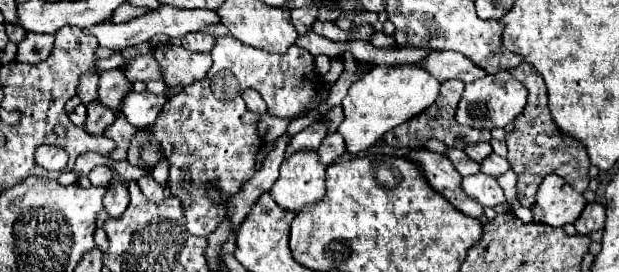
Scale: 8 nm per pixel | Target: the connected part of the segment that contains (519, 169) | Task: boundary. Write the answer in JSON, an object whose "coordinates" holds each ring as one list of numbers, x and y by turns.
{"coordinates":[[525,61,517,67,513,67,509,73,517,81,521,81,529,91,527,105,525,105,523,113,515,119,515,129,511,133,507,133,507,137,505,137,505,143,507,143,507,149,509,149,507,159,509,159,513,171,519,177,517,179,517,193,519,193,517,197,519,197,519,201,525,207,531,207,533,201,535,201,537,185,549,173,555,173,555,175,563,177,573,189,583,193,587,189,587,183,589,183,589,167,591,167,589,157,585,153,585,147,577,139,561,133,557,129,557,125,553,123,553,119,549,115,549,109,547,109,547,89,545,89,543,77]]}

